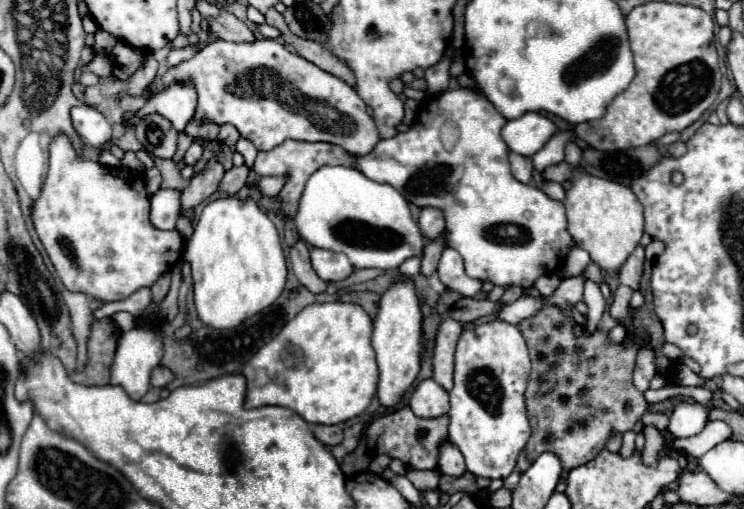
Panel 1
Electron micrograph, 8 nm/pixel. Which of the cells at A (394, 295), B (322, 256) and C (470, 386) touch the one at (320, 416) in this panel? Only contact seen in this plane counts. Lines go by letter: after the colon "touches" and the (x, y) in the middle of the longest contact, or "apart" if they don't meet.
A: touches (375, 356)
B: apart
C: apart

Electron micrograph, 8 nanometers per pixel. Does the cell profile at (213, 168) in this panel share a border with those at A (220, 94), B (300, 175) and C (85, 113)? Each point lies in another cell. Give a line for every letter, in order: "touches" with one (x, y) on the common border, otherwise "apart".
A: apart
B: apart
C: apart

